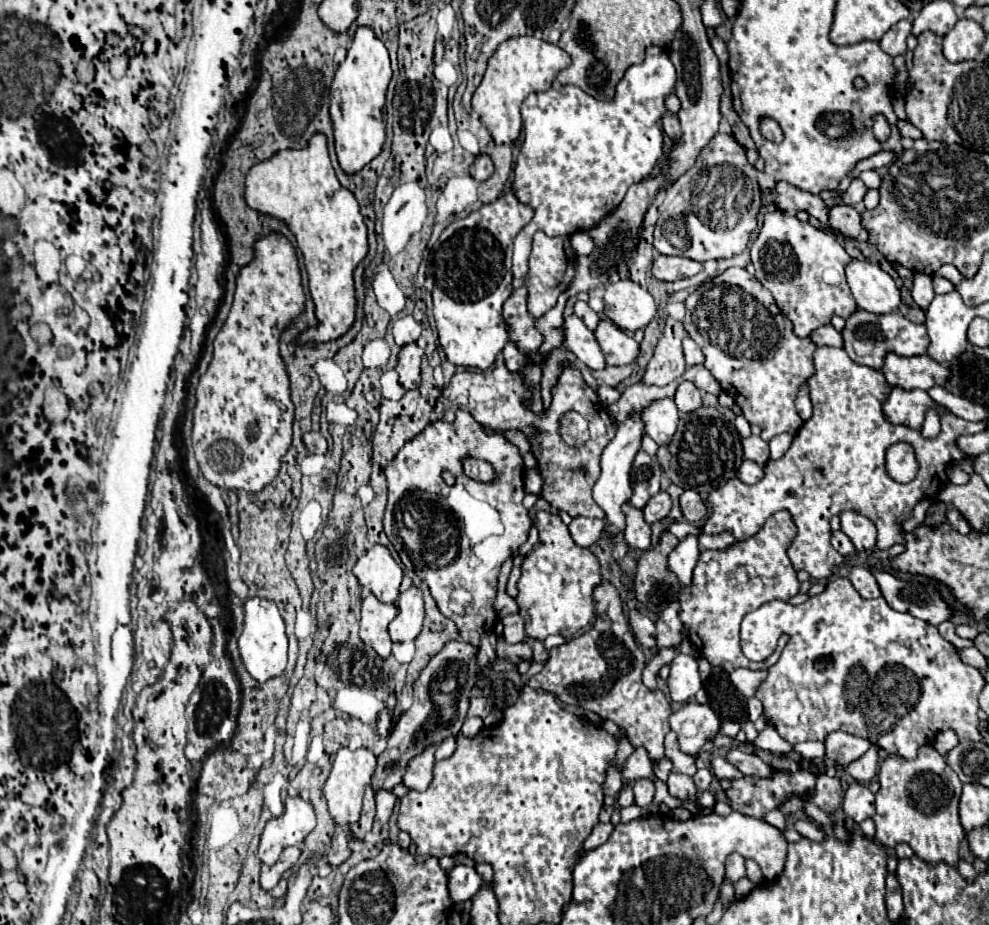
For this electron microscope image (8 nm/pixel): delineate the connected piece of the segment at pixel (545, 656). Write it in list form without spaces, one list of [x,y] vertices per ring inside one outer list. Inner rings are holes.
[[[525,637],[525,643],[533,649],[533,663],[547,663],[549,661],[549,651],[543,647],[543,641],[535,639],[535,637]]]

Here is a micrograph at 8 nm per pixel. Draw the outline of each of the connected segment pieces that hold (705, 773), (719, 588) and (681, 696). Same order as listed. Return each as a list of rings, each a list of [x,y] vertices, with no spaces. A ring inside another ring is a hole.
[[[701,767],[701,769],[693,775],[693,781],[695,781],[695,785],[697,785],[699,791],[705,791],[705,789],[709,787],[711,779],[713,779],[713,775],[711,775],[711,771],[705,769],[705,767]]]
[[[779,511],[769,517],[765,527],[749,541],[735,543],[725,551],[701,553],[699,563],[693,571],[693,585],[681,591],[679,617],[687,629],[691,643],[711,665],[723,667],[729,673],[739,667],[755,671],[767,669],[779,659],[781,649],[777,649],[767,661],[753,663],[741,653],[741,647],[735,637],[739,637],[739,621],[749,611],[755,611],[757,607],[773,599],[787,601],[799,593],[801,583],[797,579],[797,571],[793,569],[787,557],[787,545],[793,533],[797,533],[793,519],[789,517],[789,513]]]
[[[675,655],[671,661],[671,673],[667,679],[669,695],[677,703],[687,703],[703,687],[697,671],[697,659],[691,655]]]

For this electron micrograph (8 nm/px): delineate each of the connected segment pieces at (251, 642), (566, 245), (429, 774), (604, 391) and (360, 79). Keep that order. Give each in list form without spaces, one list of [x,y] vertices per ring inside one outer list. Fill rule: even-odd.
[[[253,597],[245,603],[245,629],[243,629],[243,635],[239,637],[239,653],[249,675],[259,683],[265,683],[271,677],[277,677],[285,671],[285,665],[287,665],[285,623],[273,601]]]
[[[537,231],[533,237],[533,247],[531,247],[531,257],[529,257],[529,273],[527,273],[527,309],[533,317],[541,317],[547,313],[555,303],[557,297],[569,287],[573,275],[575,275],[575,251],[571,253],[571,243],[569,237],[547,237],[543,231]],[[573,265],[573,269],[571,269]]]
[[[429,745],[423,753],[415,755],[409,763],[407,763],[407,771],[405,771],[405,777],[403,777],[403,783],[409,787],[409,789],[415,789],[415,791],[425,791],[429,787],[429,781],[433,779],[433,755],[435,755],[435,749],[439,745]]]
[[[601,385],[597,389],[597,395],[599,395],[599,399],[601,399],[603,405],[611,405],[611,403],[615,403],[621,397],[621,393],[615,387],[609,387],[609,385]]]
[[[359,27],[351,47],[347,51],[345,61],[339,65],[335,79],[331,83],[331,121],[335,135],[335,151],[341,169],[347,175],[355,175],[361,171],[371,159],[381,153],[385,143],[385,93],[391,81],[389,53],[385,45],[375,37],[369,27]]]

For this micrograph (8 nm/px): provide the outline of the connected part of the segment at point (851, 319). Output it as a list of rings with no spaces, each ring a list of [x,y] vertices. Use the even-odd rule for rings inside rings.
[[[855,309],[847,317],[841,337],[843,337],[843,349],[847,351],[851,361],[855,361],[857,365],[867,365],[871,369],[881,369],[887,353],[895,353],[901,357],[925,355],[925,345],[929,345],[929,337],[925,337],[925,325],[917,325],[905,319],[899,311],[887,315],[875,315],[863,309]]]

